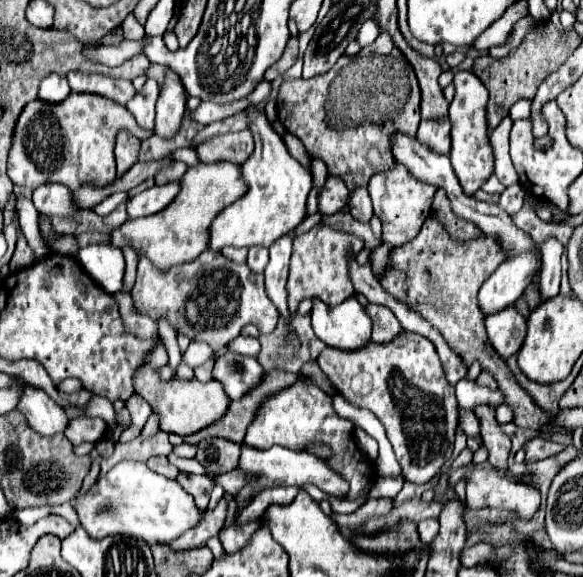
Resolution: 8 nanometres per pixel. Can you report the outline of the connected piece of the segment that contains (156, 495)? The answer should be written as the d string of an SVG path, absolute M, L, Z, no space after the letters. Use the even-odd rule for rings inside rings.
M120 462L116 464L104 478L100 478L84 496L76 500L76 514L80 518L82 528L92 538L104 538L110 534L126 534L146 540L146 544L170 544L172 540L180 538L184 532L194 528L198 520L202 520L204 512L194 504L194 498L176 482L166 476L152 472L142 462Z

